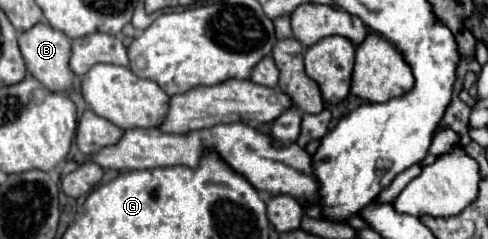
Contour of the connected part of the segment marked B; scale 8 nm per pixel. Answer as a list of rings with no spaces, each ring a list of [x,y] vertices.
[[[39,22],[33,28],[19,34],[19,48],[25,60],[27,72],[35,76],[39,82],[43,82],[43,86],[55,92],[69,92],[73,88],[75,76],[71,74],[71,68],[67,66],[67,54],[71,54],[71,46],[69,46],[69,38],[63,32],[53,30],[45,22]]]

